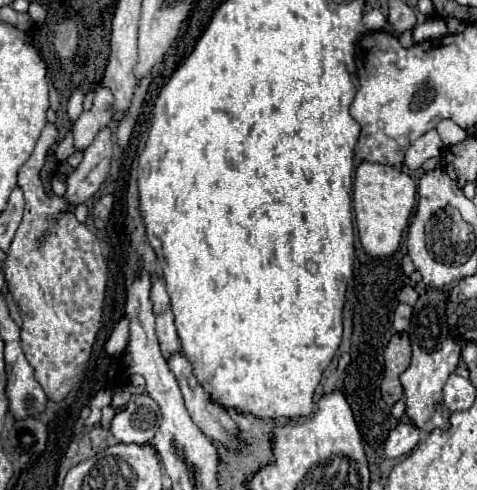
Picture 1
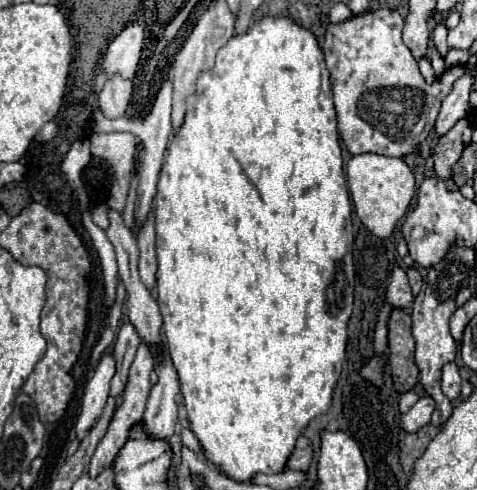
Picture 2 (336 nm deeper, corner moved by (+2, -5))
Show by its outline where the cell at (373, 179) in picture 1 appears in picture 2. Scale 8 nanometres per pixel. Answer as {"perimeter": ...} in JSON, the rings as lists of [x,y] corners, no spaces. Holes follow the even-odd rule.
{"perimeter":[[[375,153],[355,155],[349,161],[347,185],[351,191],[351,199],[355,203],[357,217],[379,239],[385,239],[393,233],[397,221],[407,213],[415,193],[415,179],[411,169],[405,165],[405,161],[395,157],[375,155]]]}

